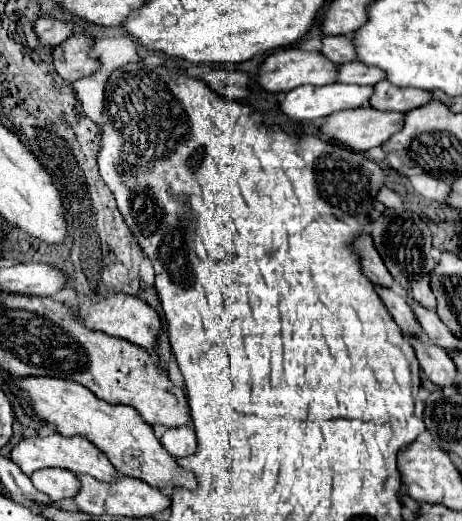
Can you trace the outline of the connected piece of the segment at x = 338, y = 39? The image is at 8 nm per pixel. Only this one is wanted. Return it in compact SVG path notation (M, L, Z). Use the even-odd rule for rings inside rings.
M325 36L323 38L323 48L321 52L337 64L347 64L355 60L355 42L349 36Z

